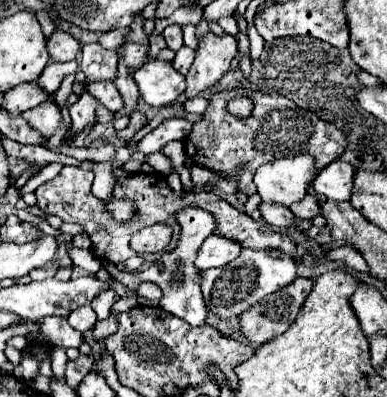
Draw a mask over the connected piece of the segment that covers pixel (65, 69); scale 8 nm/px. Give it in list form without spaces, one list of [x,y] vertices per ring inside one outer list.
[[[67,61],[67,63],[49,63],[49,65],[43,69],[43,75],[39,77],[37,85],[39,85],[39,87],[51,97],[51,95],[59,89],[63,77],[69,75],[69,73],[75,73],[77,67],[79,67],[77,61]]]

